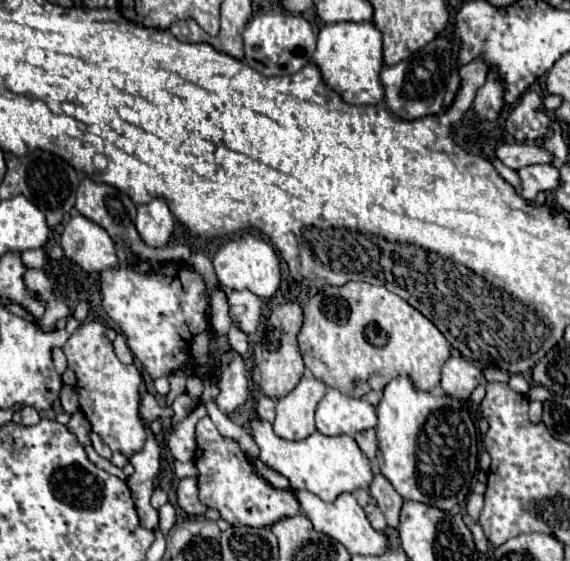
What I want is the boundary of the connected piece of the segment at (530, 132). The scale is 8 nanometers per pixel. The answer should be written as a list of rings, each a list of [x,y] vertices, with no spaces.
[[[530,89],[522,93],[518,103],[508,111],[506,127],[516,141],[536,141],[546,137],[550,129],[550,117],[544,111],[542,98],[537,92]]]

